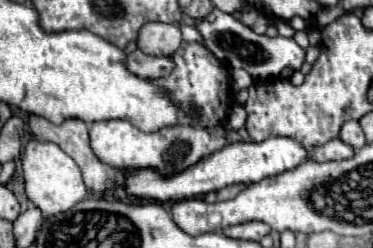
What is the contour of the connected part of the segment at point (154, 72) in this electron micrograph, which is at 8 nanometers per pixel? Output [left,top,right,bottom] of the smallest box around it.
[126,50,174,78]

